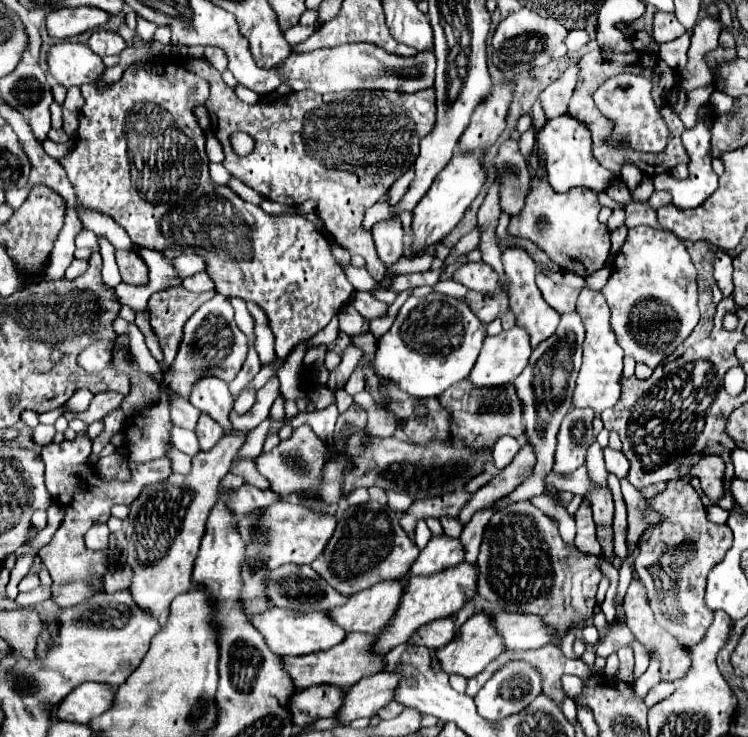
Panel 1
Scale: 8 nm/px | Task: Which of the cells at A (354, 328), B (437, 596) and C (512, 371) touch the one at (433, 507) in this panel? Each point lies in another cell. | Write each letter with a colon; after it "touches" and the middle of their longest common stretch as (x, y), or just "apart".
A: apart
B: apart
C: apart

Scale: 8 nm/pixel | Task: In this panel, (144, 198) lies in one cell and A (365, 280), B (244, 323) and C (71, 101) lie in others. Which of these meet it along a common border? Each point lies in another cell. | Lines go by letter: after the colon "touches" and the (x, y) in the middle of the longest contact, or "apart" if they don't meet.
A: touches (349, 281)
B: touches (240, 298)
C: touches (83, 99)

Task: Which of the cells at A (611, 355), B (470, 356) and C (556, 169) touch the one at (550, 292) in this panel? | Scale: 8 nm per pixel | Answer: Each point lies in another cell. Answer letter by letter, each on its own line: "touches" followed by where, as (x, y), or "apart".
A: touches (576, 300)
B: apart
C: apart

